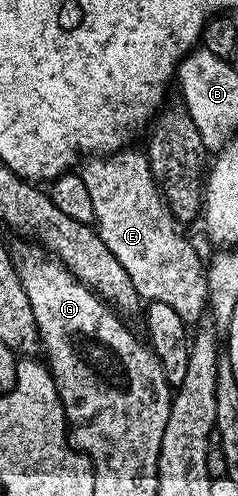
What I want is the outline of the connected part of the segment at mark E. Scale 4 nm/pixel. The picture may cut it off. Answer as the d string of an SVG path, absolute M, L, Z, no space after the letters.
M121 149L112 152L111 155L101 155L92 157L83 164L82 170L79 172L82 181L86 185L87 191L90 193L90 202L94 204L95 228L97 233L102 237L102 241L106 241L106 249L110 249L110 253L114 253L114 257L118 257L118 265L122 265L122 269L126 269L126 274L130 277L130 281L134 285L134 289L140 295L141 300L151 301L153 303L161 303L162 305L170 305L170 309L174 309L174 313L178 313L178 317L182 317L185 323L195 324L195 319L200 319L206 315L208 307L208 277L206 274L205 260L200 260L198 252L192 248L192 243L183 235L181 224L176 222L176 218L170 213L170 209L166 205L164 195L160 192L160 186L157 185L155 177L152 175L152 170L148 164L147 154L143 150L128 151L132 149Z

